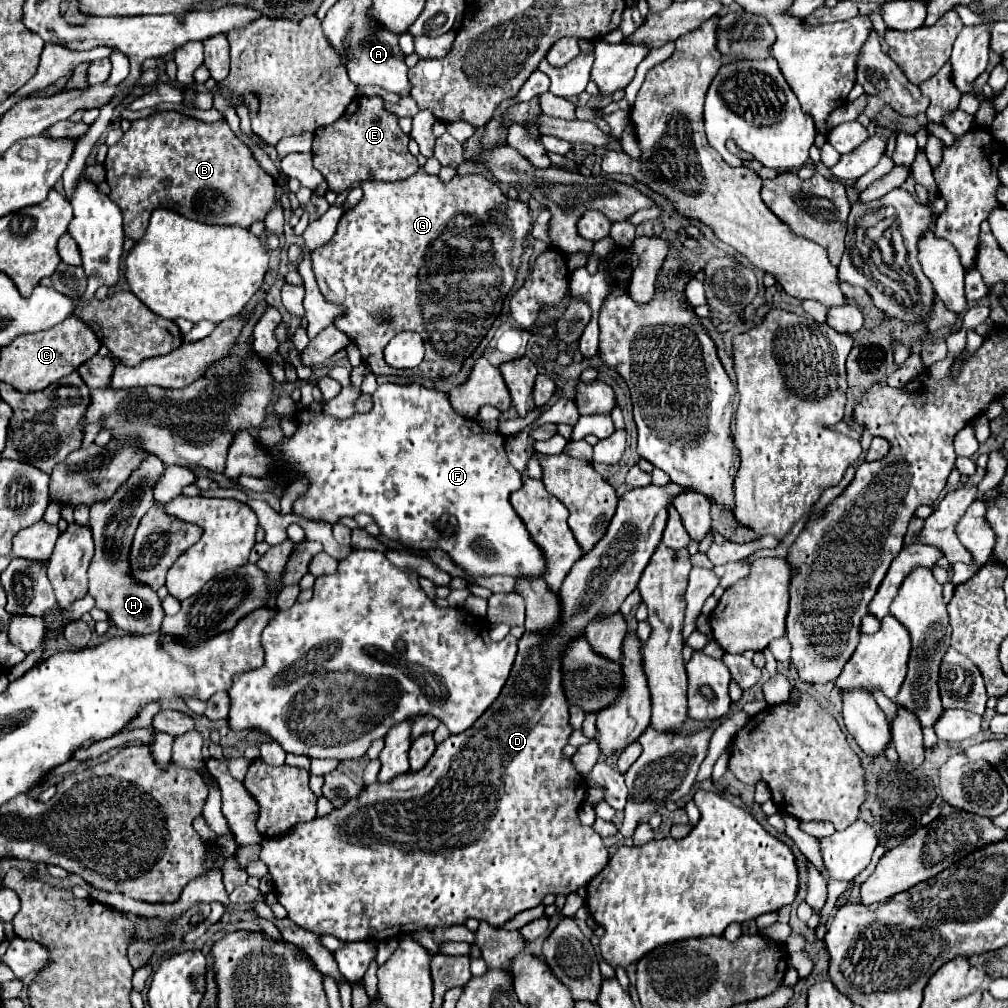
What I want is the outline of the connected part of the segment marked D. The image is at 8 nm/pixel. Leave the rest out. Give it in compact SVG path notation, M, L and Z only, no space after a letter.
M669 483L665 487L649 485L641 489L631 489L619 499L617 511L607 527L607 533L589 553L585 553L573 565L573 571L569 571L569 575L565 577L565 583L559 589L559 601L561 601L559 623L547 631L537 631L537 633L525 631L521 635L517 659L513 663L511 675L499 699L493 703L493 707L489 707L489 711L485 711L485 715L481 715L481 719L477 719L473 727L469 727L469 731L463 731L461 735L449 735L443 743L439 743L437 751L433 753L433 757L427 761L423 769L415 773L413 771L401 773L397 779L391 779L389 783L371 783L365 787L365 791L361 791L361 795L357 795L357 799L351 799L349 803L345 803L345 807L333 809L329 815L315 817L307 823L297 823L291 831L287 831L281 837L261 841L259 859L267 863L269 875L277 891L277 901L287 909L289 919L293 923L317 935L333 935L341 941L381 941L381 939L391 939L397 935L413 933L417 929L465 925L467 919L487 921L491 927L501 927L503 923L513 919L517 913L537 907L547 893L553 893L553 895L575 893L579 887L587 885L589 879L601 873L601 869L609 861L609 851L605 849L601 835L593 827L581 825L577 817L579 805L585 801L585 795L587 795L587 781L575 771L571 759L563 755L563 747L569 743L569 735L573 733L573 729L569 725L569 705L565 703L565 693L561 689L561 659L569 643L581 637L593 619L609 617L617 613L625 597L637 587L645 565L649 563L651 555L655 553L655 547L661 541L661 531L665 529L665 523L667 523L667 507L679 491L683 489L675 483Z

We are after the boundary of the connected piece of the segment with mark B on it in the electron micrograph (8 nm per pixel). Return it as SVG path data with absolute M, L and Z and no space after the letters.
M161 111L147 119L133 121L123 139L107 151L105 179L111 187L109 199L123 211L125 235L133 241L145 235L149 213L159 207L173 209L187 219L207 225L239 225L247 229L251 223L263 221L267 211L275 205L275 179L261 169L249 147L229 129L227 121L203 123L177 111Z

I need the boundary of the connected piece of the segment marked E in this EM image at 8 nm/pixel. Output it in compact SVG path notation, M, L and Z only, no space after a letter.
M359 95L359 97L355 97L349 103L345 115L337 123L327 125L327 127L321 127L321 129L315 131L315 139L313 139L313 165L325 177L329 189L335 191L335 193L343 193L353 183L367 181L367 179L375 179L375 181L407 179L409 175L413 175L413 173L419 171L419 163L407 151L407 143L409 143L409 137L399 129L397 115L385 111L383 99L381 97L365 97L365 95Z

